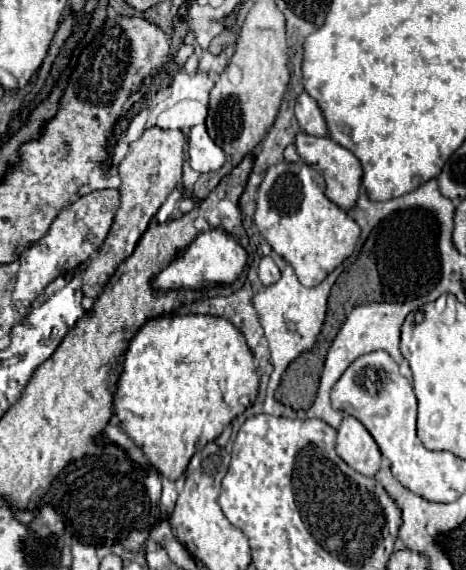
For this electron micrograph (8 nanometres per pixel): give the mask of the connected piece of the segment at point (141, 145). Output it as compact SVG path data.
M147 128L143 136L135 142L131 142L127 156L119 164L119 176L121 176L121 206L117 210L117 216L113 220L113 226L109 230L109 236L105 238L103 246L99 248L99 256L93 256L83 272L83 294L89 298L97 298L107 284L107 280L113 276L117 266L133 252L135 242L141 238L141 234L147 230L151 218L157 214L159 206L165 202L167 192L173 192L177 184L181 184L183 176L183 148L185 148L185 136L181 130L163 130L163 128Z

